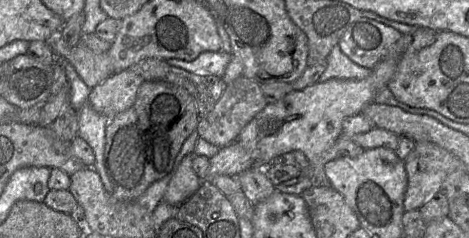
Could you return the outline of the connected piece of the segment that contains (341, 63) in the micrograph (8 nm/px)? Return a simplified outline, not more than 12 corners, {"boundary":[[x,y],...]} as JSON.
{"boundary":[[336,44],[326,58],[319,83],[361,80],[371,74],[351,61]]}

